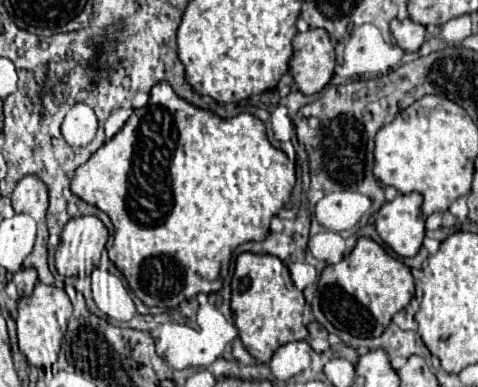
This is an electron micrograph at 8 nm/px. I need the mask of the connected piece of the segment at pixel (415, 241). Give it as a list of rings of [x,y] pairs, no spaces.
[[[413,191],[387,201],[377,213],[377,233],[399,257],[415,257],[425,237],[425,215],[421,211],[423,195]]]

